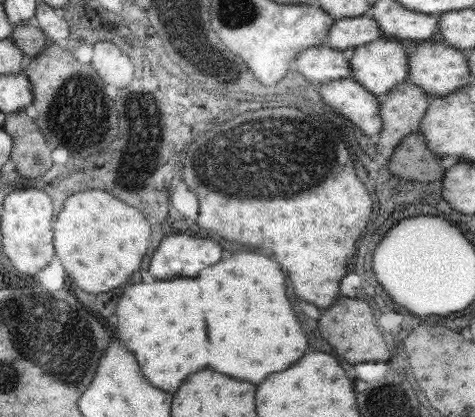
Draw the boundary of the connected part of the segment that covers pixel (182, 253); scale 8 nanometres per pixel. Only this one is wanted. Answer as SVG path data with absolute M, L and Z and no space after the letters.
M179 234L161 240L147 270L155 280L195 278L199 270L219 260L221 248L215 242Z

